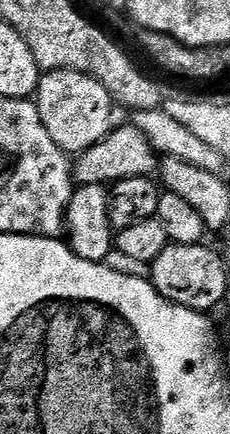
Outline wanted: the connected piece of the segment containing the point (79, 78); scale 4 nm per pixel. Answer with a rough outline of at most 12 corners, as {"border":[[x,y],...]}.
{"border":[[45,72],[35,103],[66,154],[113,128],[115,101],[82,72]]}

